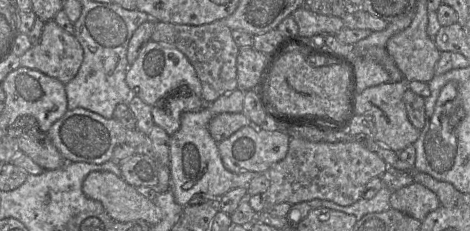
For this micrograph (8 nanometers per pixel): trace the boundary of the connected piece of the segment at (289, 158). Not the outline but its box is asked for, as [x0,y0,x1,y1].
[261,138,388,212]

